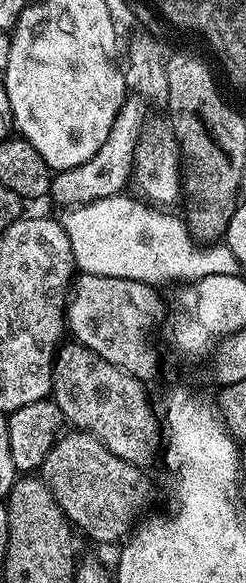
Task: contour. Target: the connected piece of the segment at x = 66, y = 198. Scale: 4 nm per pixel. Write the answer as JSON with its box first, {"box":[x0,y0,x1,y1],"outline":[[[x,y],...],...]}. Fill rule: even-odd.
{"box":[49,93,148,208],"outline":[[[131,93],[127,96],[120,112],[116,114],[116,120],[112,122],[112,130],[108,133],[108,138],[100,150],[78,167],[57,171],[50,179],[49,197],[63,202],[63,207],[69,208],[123,193],[131,185],[134,176],[136,144],[140,132],[146,127],[148,121],[146,110],[148,110],[148,103],[139,94]]]}

